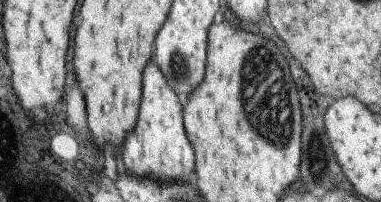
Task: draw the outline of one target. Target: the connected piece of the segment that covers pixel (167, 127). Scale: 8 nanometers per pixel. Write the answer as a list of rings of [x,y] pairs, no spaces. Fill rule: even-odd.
[[[149,60],[143,68],[139,114],[133,130],[129,130],[121,142],[120,157],[125,174],[131,174],[135,178],[151,178],[149,182],[157,184],[171,182],[171,178],[173,182],[175,178],[187,180],[193,170],[193,150],[185,136],[182,106],[153,60]]]

